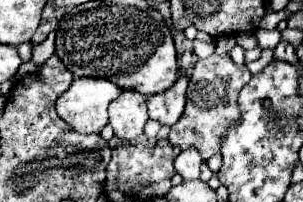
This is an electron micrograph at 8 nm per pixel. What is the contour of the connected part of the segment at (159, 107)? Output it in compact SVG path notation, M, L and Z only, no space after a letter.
M181 75L173 87L163 91L163 95L153 95L147 99L149 117L159 121L161 125L173 127L185 109L185 91L187 91L187 77Z

